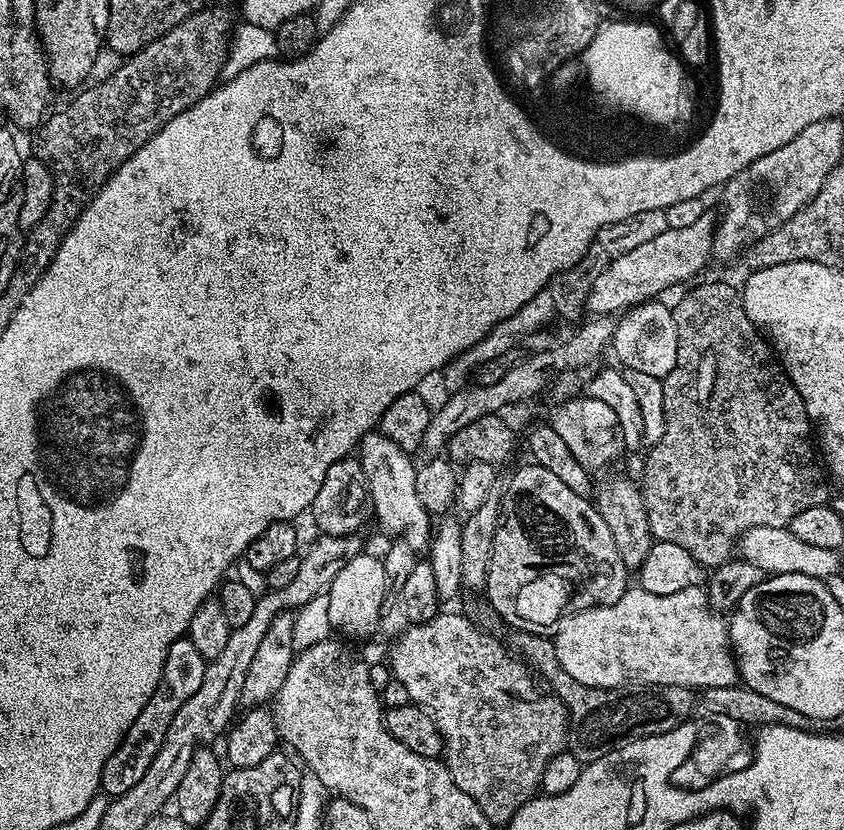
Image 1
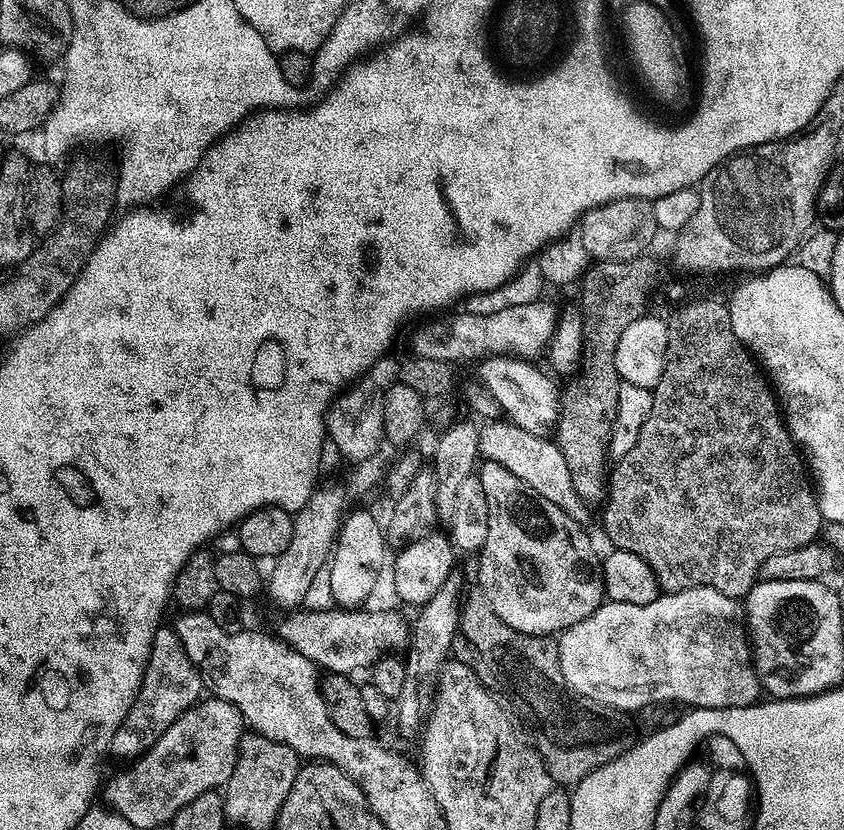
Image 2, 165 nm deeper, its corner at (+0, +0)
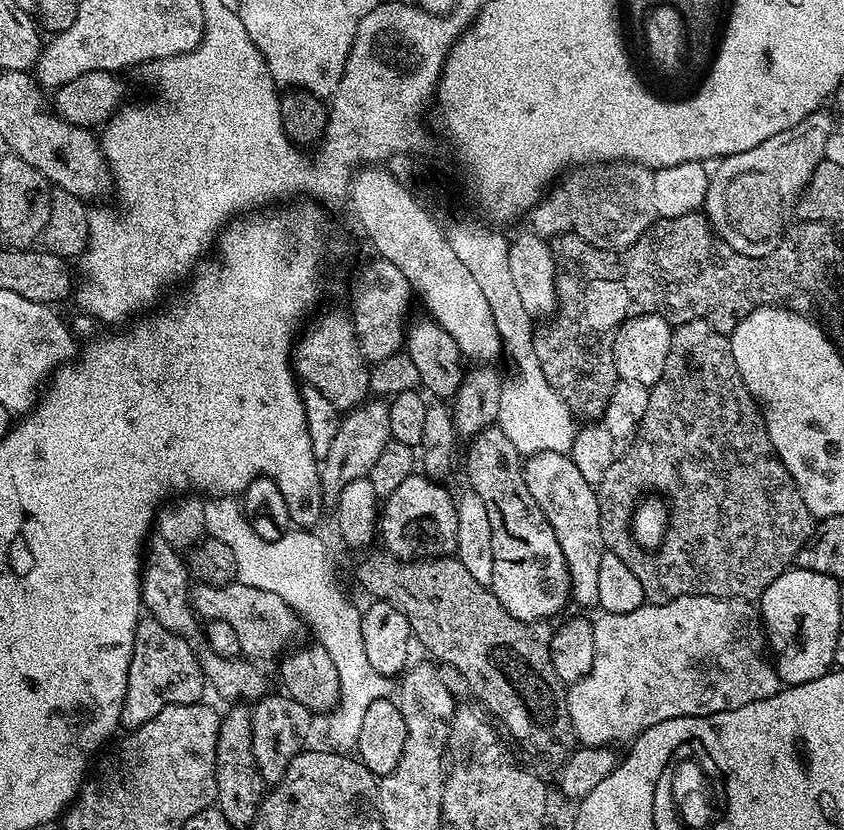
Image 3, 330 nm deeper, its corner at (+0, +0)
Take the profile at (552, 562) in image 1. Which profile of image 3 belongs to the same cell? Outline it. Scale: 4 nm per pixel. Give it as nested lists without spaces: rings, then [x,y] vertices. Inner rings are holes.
[[[498,426],[483,428],[471,437],[468,448],[468,480],[471,491],[486,502],[490,534],[494,534],[494,578],[492,593],[502,602],[506,614],[519,620],[552,618],[570,604],[572,583],[562,558],[562,546],[542,514],[530,486],[526,486],[522,453]]]

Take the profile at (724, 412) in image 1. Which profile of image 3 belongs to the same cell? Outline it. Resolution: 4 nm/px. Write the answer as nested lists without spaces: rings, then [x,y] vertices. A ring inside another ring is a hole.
[[[695,320],[673,327],[670,338],[670,354],[666,354],[666,370],[662,370],[662,378],[651,385],[648,393],[646,414],[642,414],[640,429],[636,432],[634,442],[630,446],[627,456],[618,458],[606,474],[602,474],[600,483],[595,485],[598,498],[598,518],[602,526],[602,542],[607,551],[613,552],[642,582],[645,601],[649,604],[669,604],[679,596],[718,596],[725,600],[747,600],[758,598],[781,574],[793,567],[796,555],[802,550],[805,543],[814,531],[814,517],[810,510],[806,510],[806,502],[802,502],[802,494],[794,482],[794,478],[786,470],[784,463],[778,458],[774,446],[770,442],[770,434],[766,430],[764,416],[756,400],[746,390],[742,378],[738,374],[738,366],[734,366],[734,354],[730,350],[730,339],[725,333],[714,330],[712,324],[704,320]],[[649,494],[659,494],[668,506],[668,528],[664,532],[664,541],[655,550],[645,550],[632,537],[632,515],[636,512],[636,505]]]

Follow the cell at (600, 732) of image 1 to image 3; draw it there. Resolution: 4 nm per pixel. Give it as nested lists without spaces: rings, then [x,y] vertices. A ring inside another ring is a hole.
[[[372,552],[357,562],[357,582],[372,598],[384,600],[406,614],[415,643],[420,643],[433,656],[429,656],[433,661],[449,664],[468,683],[469,690],[481,700],[483,711],[504,723],[503,731],[512,735],[513,742],[537,764],[537,769],[545,768],[552,773],[561,769],[577,739],[568,721],[566,684],[560,680],[551,661],[553,625],[540,620],[519,620],[506,614],[491,587],[476,581],[455,555],[407,561],[380,552]]]

